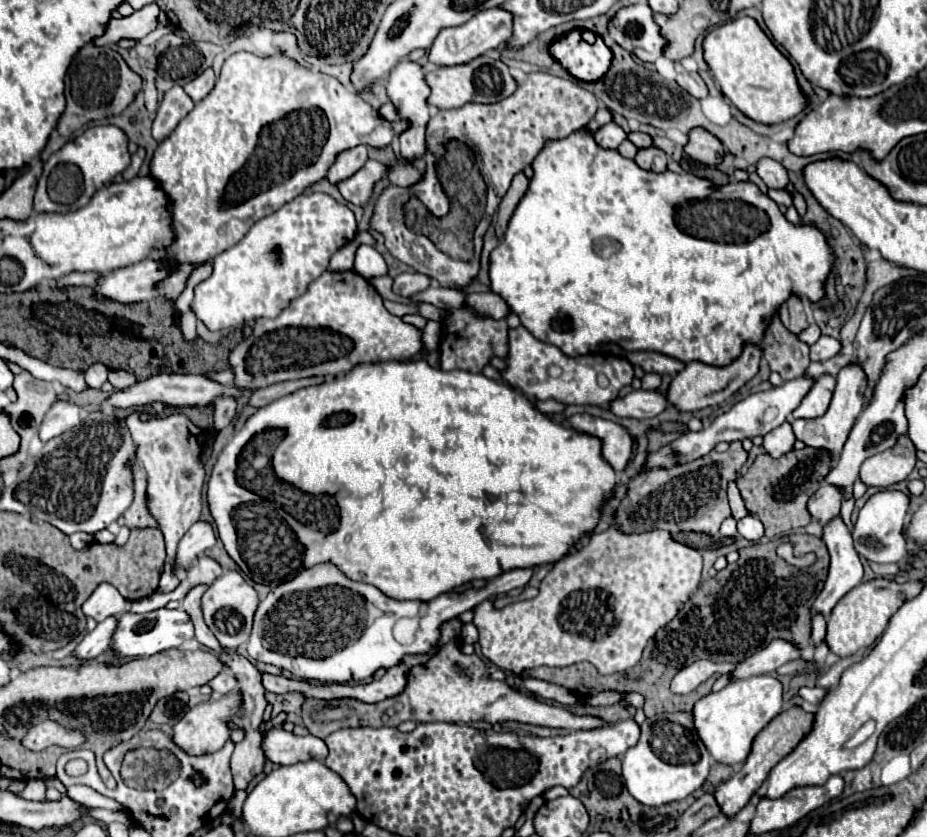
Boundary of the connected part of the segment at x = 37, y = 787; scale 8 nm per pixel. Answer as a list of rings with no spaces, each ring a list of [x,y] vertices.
[[[31,780],[31,786],[27,786],[27,790],[21,790],[19,798],[33,800],[33,802],[45,800],[45,784],[43,784],[43,780]]]

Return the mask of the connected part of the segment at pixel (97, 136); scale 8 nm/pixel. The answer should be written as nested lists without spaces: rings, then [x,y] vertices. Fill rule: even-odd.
[[[95,126],[85,130],[79,138],[75,138],[73,142],[66,143],[59,151],[54,153],[44,163],[43,174],[39,178],[37,184],[37,194],[35,194],[35,212],[67,212],[76,210],[89,203],[91,194],[97,192],[99,188],[103,188],[107,182],[111,182],[117,174],[121,174],[125,168],[129,166],[129,152],[127,152],[127,136],[123,130],[119,130],[117,126]],[[61,162],[67,164],[75,164],[81,168],[83,174],[83,192],[81,196],[70,205],[57,204],[49,198],[47,193],[47,180],[51,171]]]

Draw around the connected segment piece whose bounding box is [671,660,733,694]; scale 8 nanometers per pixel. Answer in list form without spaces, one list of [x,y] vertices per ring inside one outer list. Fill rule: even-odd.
[[[697,660],[691,666],[683,668],[671,682],[671,690],[675,694],[689,694],[693,692],[699,684],[703,684],[707,678],[713,674],[727,674],[733,670],[733,664],[717,664],[711,660]]]

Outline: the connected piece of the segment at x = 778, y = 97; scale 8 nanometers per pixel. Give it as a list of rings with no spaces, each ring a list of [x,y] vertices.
[[[749,16],[725,22],[703,40],[703,58],[721,86],[721,92],[751,120],[759,124],[779,124],[797,116],[807,98],[797,86],[791,62],[773,46],[757,22]]]

